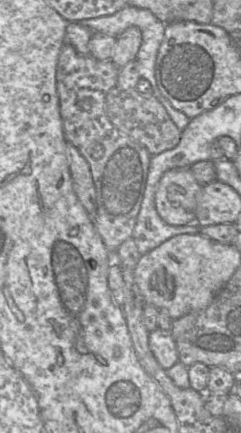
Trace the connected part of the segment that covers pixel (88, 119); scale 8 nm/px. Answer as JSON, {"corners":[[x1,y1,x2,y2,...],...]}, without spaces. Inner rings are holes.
{"corners":[[66,42,59,54,55,74,64,138,89,164,96,198,96,209,91,219,110,252,114,252,133,233,152,157,143,145,120,132,106,114,106,96,116,87,120,68,111,60,82,55]]}

